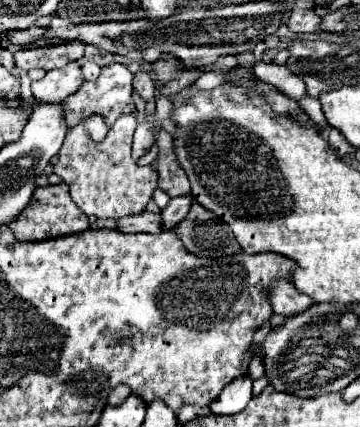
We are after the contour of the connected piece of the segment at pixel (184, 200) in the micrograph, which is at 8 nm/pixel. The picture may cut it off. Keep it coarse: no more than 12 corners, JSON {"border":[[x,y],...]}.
{"border":[[176,196],[162,210],[162,224],[176,226],[190,210],[192,196]]}

